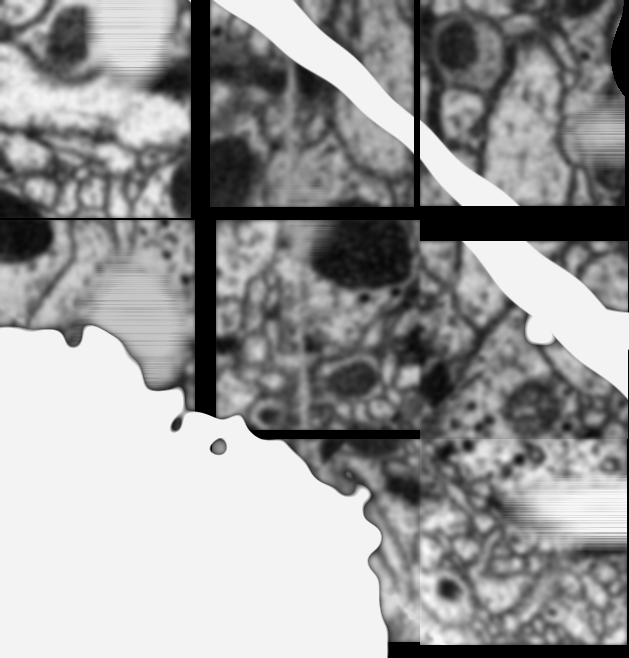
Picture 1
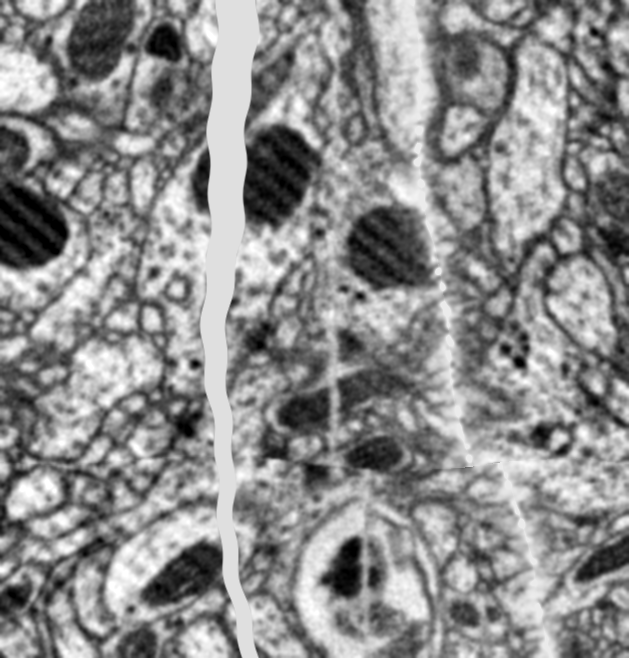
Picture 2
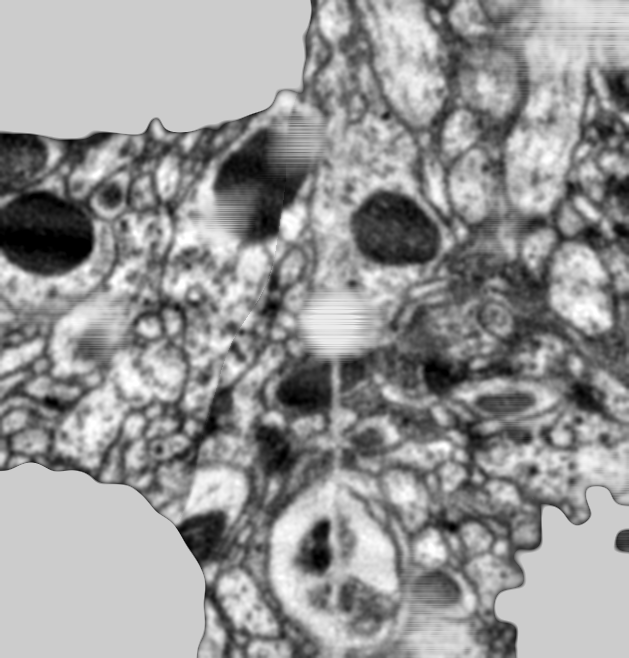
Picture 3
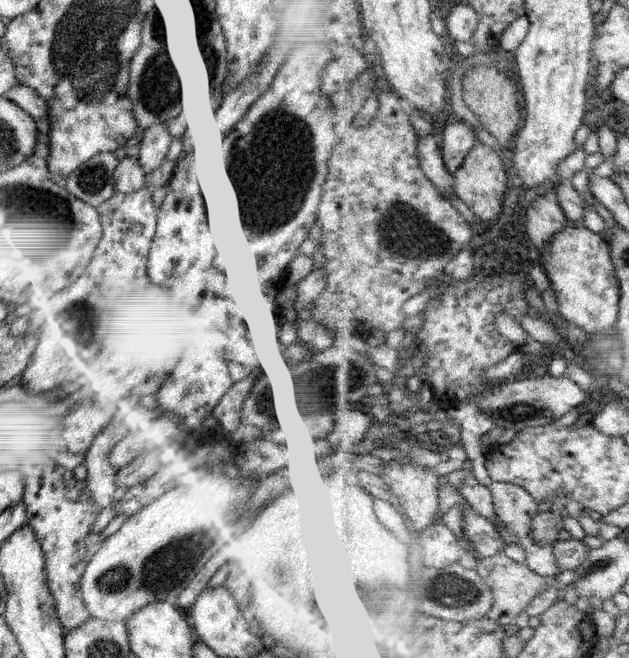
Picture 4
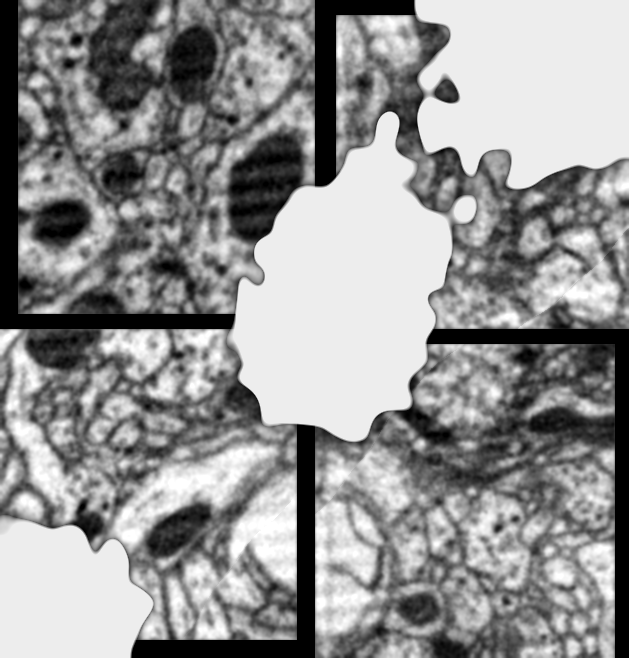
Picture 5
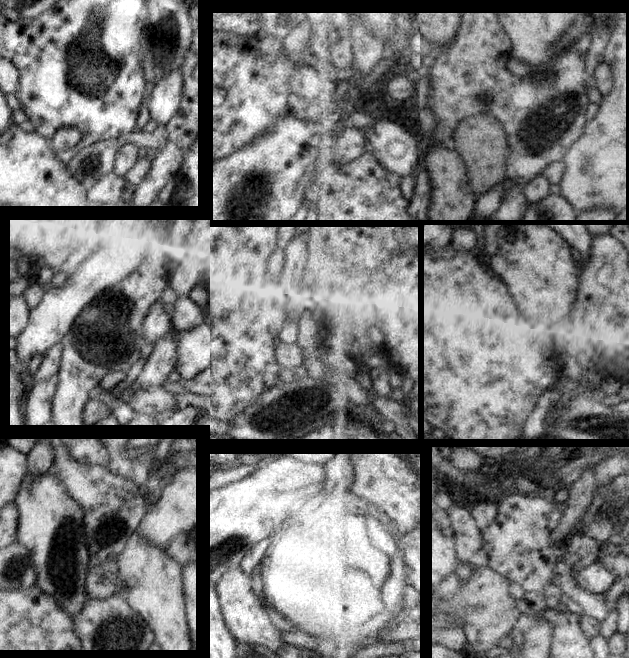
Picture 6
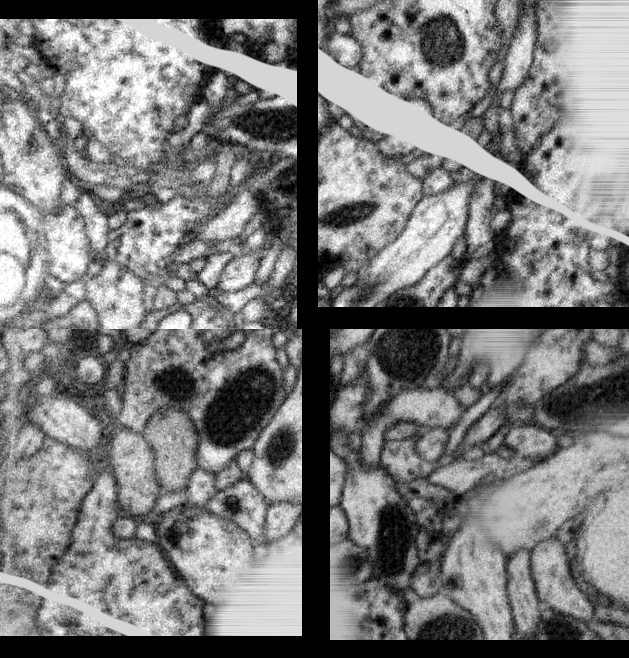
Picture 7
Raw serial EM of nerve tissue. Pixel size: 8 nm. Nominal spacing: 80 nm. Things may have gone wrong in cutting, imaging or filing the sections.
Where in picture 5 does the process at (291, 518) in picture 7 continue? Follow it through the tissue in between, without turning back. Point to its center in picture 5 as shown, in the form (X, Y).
(618, 227)

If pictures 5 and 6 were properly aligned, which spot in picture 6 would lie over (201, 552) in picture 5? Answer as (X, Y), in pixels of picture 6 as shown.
(238, 578)

